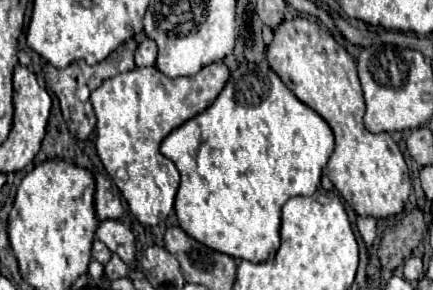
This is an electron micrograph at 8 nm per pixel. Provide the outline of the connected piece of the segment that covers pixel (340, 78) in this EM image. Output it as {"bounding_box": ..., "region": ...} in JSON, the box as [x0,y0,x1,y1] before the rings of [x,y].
{"bounding_box":[266,16,412,218],"region":[[[296,16],[278,24],[272,42],[266,46],[266,60],[298,100],[314,108],[330,124],[336,148],[326,164],[326,172],[356,214],[388,218],[402,212],[412,190],[404,156],[390,134],[372,134],[364,128],[364,94],[356,74],[356,62],[346,48],[320,24]]]}

